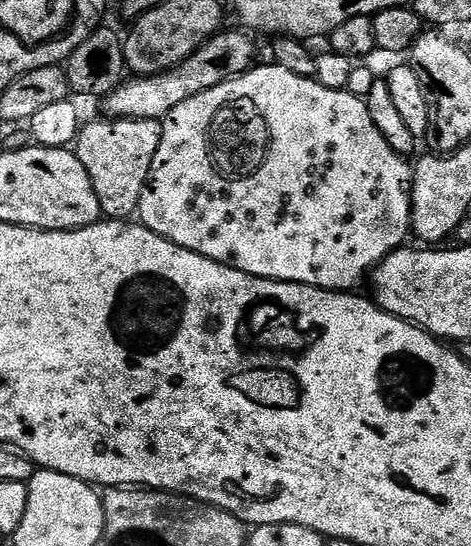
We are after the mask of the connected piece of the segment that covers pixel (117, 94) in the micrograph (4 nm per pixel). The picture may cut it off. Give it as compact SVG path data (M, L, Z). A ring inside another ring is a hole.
M246 30L226 31L218 31L212 39L204 41L184 62L172 66L166 72L130 78L134 80L127 79L119 88L101 97L101 115L123 120L161 122L169 112L176 110L176 106L180 106L180 102L188 102L188 98L196 98L196 94L204 94L204 90L212 90L212 86L220 86L220 82L228 82L255 67L255 37Z

